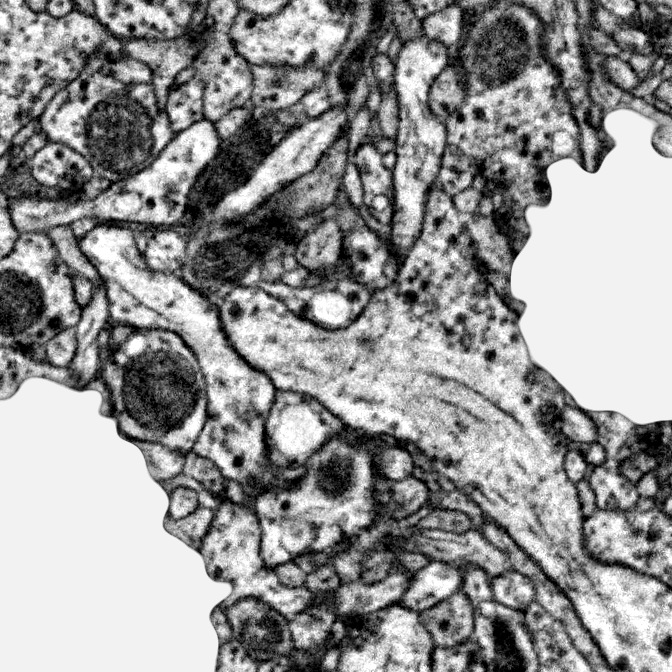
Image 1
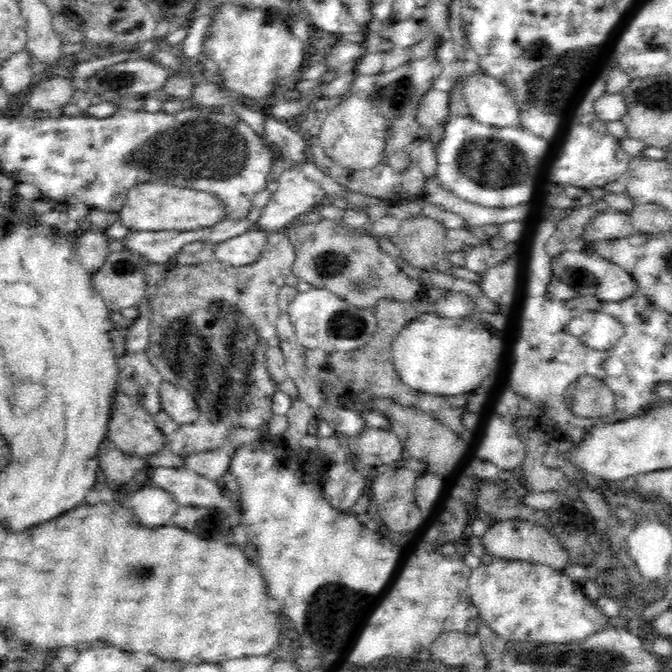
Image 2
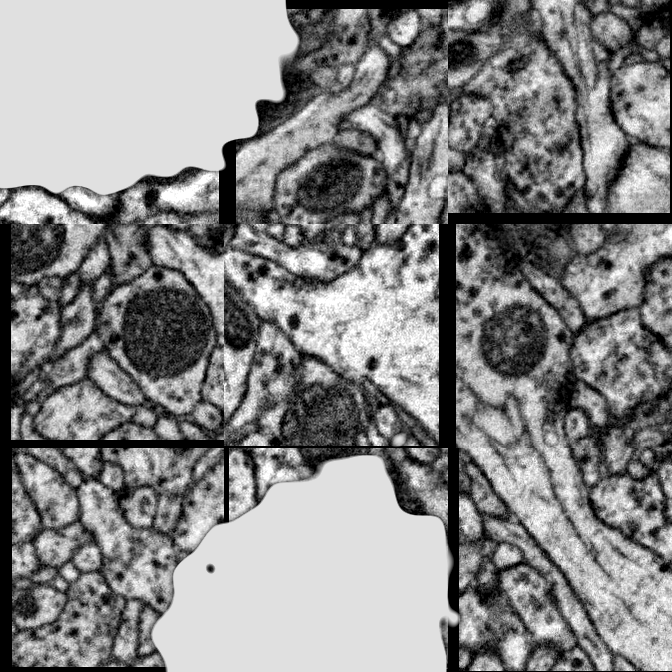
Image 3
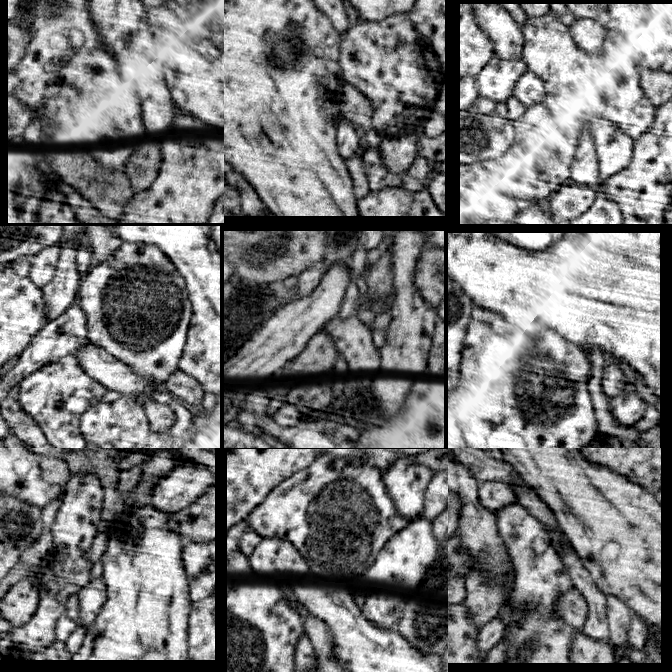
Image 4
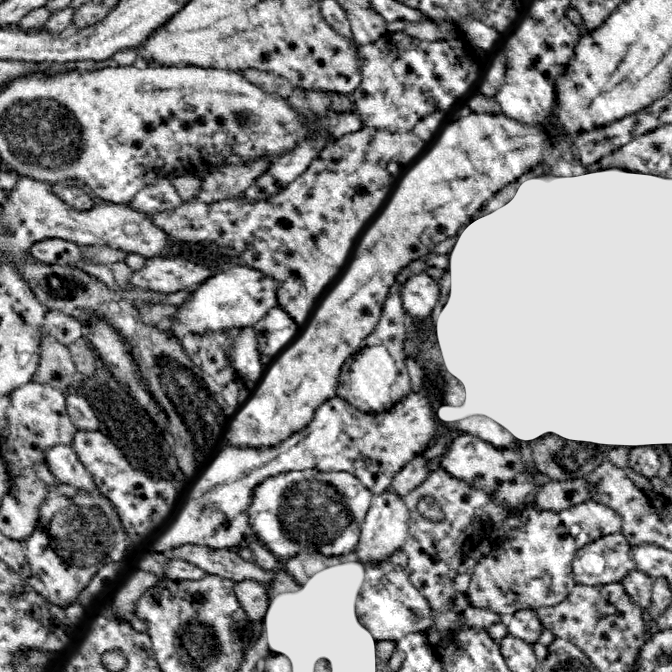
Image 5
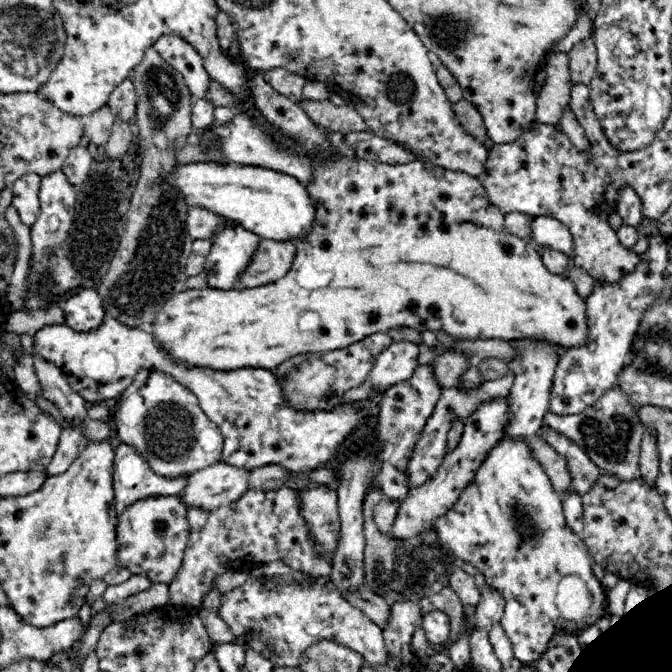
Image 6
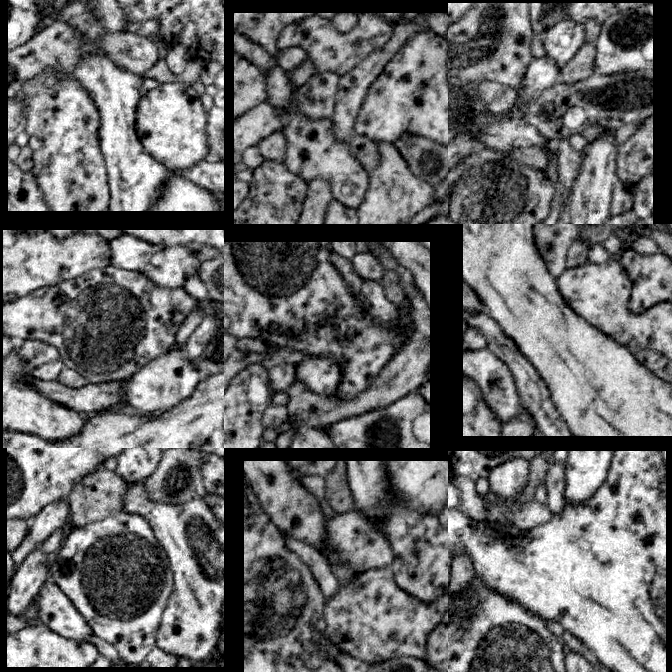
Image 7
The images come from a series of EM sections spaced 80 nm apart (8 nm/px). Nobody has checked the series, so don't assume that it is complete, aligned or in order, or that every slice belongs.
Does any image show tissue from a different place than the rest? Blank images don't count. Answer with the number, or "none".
2

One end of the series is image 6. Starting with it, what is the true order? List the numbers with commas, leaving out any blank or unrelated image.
6, 5, 1, 4, 3, 7

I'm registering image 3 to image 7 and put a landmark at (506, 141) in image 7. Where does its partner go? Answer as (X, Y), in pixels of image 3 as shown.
(348, 126)

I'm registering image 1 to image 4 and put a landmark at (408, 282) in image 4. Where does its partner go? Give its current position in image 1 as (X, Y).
(419, 105)

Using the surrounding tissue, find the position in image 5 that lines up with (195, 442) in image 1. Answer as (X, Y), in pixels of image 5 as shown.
(370, 485)

